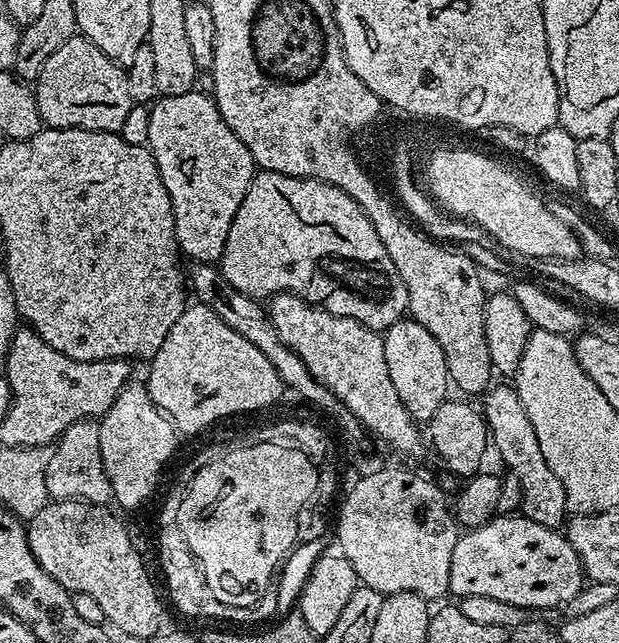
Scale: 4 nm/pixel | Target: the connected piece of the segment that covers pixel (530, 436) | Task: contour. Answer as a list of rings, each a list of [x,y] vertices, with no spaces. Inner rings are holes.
[[[491,387],[483,395],[482,411],[484,420],[488,424],[489,439],[493,449],[506,464],[506,469],[516,477],[522,488],[521,513],[547,528],[559,527],[567,517],[568,507],[565,502],[565,487],[554,475],[554,470],[546,463],[542,448],[538,443],[538,436],[530,423],[525,407],[522,406],[520,396],[513,387]]]

